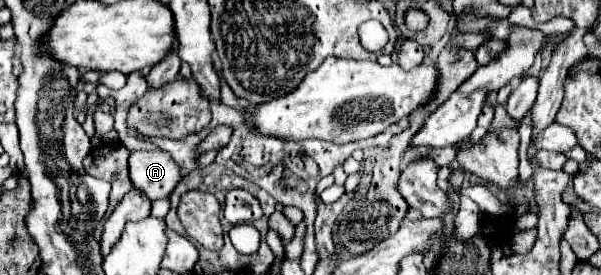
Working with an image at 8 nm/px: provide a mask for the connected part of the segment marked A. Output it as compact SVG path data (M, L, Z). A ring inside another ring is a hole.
M162 149L134 151L128 163L132 185L150 199L168 197L182 181L182 167Z

